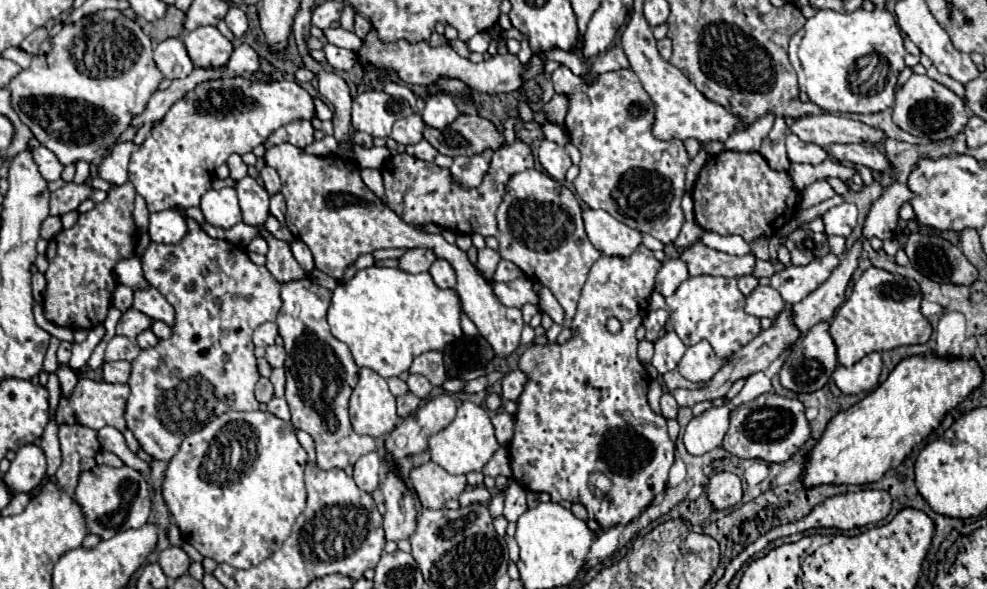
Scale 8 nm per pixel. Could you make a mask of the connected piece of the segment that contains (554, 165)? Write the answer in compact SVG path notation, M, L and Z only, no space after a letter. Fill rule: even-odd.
M544 140L540 144L540 150L538 150L538 160L542 164L542 168L558 182L564 182L566 178L566 172L568 168L572 166L570 162L570 156L566 154L566 150L554 142L548 142Z

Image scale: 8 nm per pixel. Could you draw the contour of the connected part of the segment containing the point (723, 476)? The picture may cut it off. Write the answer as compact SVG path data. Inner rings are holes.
M716 472L710 476L706 486L708 500L716 510L730 508L742 500L742 484L740 478L732 472Z

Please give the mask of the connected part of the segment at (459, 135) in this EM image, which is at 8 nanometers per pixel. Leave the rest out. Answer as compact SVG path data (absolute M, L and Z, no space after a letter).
M458 116L450 126L444 130L436 130L426 126L424 140L428 140L440 154L446 156L474 156L486 148L498 150L504 144L502 134L496 126L480 116Z

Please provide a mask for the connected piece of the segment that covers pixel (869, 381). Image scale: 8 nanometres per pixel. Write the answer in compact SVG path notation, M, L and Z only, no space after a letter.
M872 352L850 368L838 364L832 378L834 378L834 384L844 394L860 394L860 392L868 392L876 388L880 370L882 370L882 358L878 352Z

